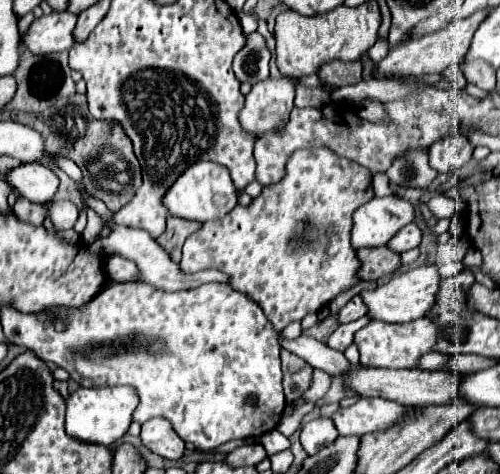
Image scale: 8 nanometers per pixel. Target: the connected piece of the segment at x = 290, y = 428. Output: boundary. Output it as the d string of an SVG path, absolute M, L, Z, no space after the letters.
M305 403L300 406L293 414L291 415L283 415L276 427L276 429L284 434L287 438L293 435L300 426L302 418L312 411L315 407L315 403Z

